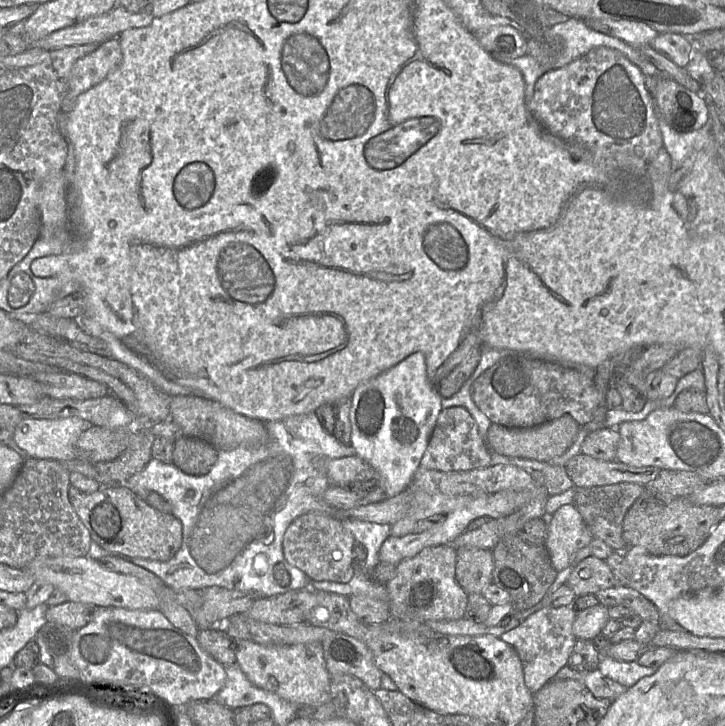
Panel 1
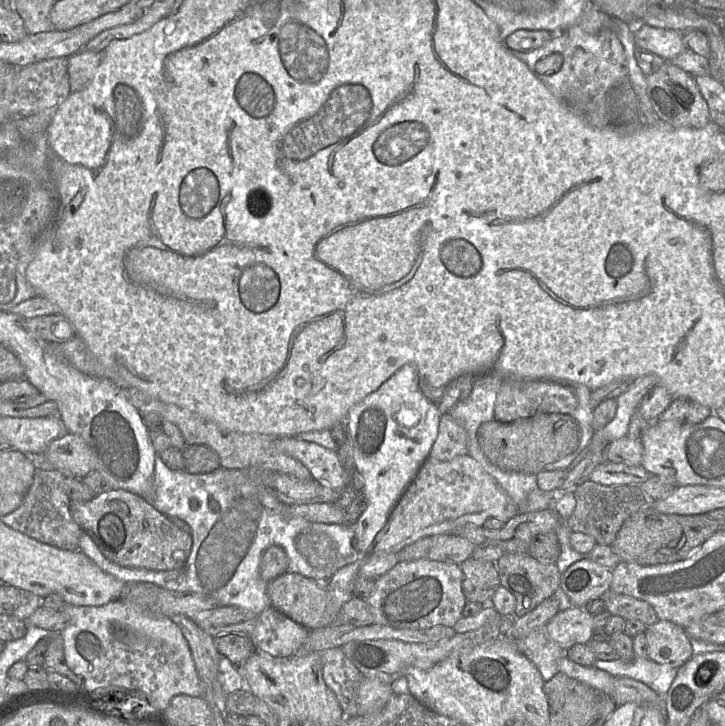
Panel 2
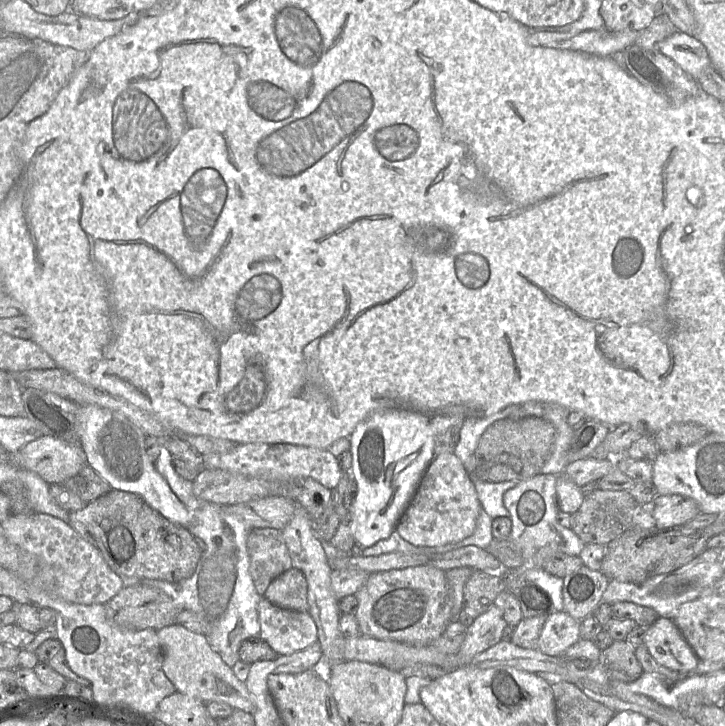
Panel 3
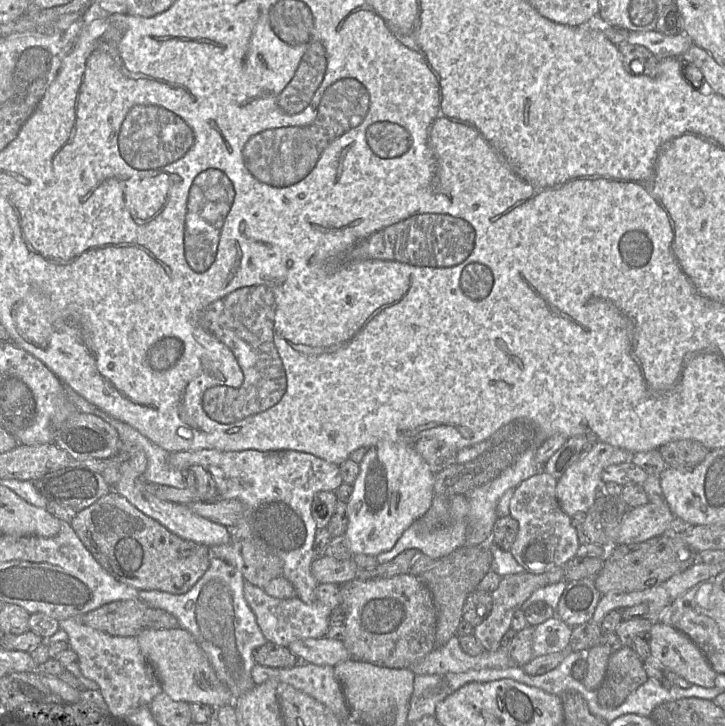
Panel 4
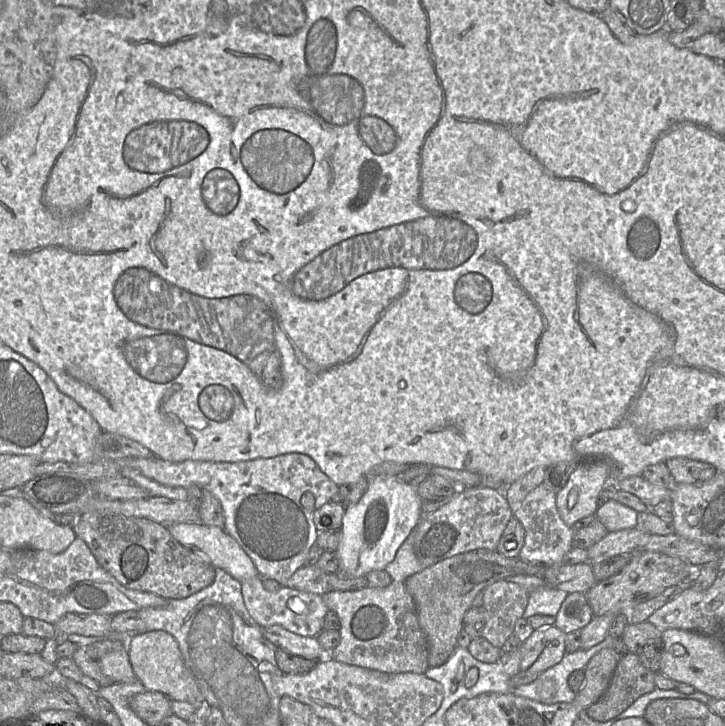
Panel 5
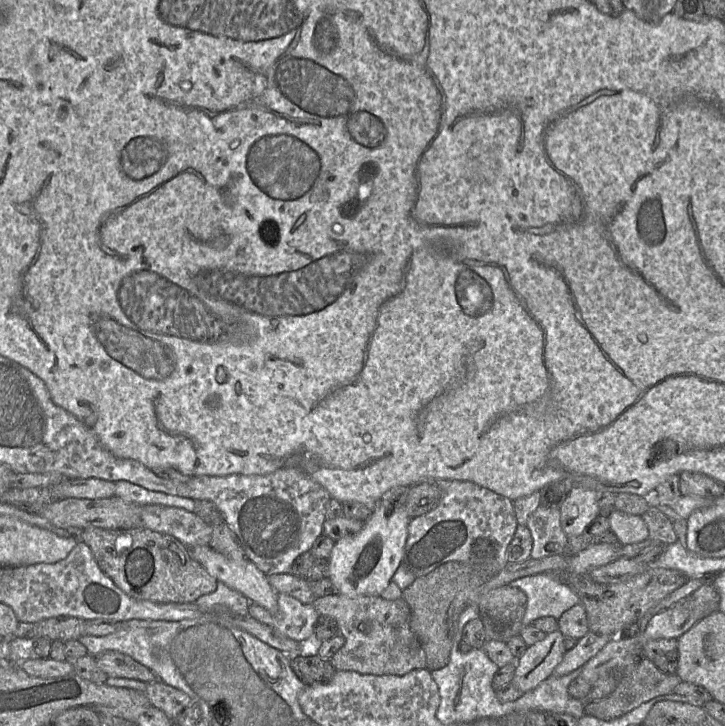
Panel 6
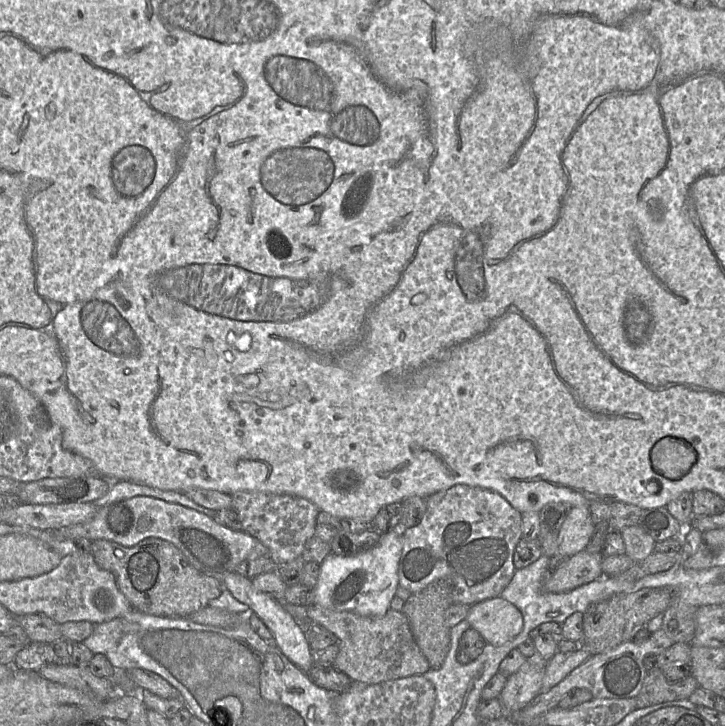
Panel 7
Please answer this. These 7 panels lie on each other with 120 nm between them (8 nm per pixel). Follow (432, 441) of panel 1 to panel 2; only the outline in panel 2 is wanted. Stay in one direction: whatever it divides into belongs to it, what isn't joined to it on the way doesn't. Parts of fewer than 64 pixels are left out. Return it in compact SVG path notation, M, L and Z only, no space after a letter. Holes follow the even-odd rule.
M450 413L442 414L438 435L427 459L443 462L462 455L468 455L466 430Z

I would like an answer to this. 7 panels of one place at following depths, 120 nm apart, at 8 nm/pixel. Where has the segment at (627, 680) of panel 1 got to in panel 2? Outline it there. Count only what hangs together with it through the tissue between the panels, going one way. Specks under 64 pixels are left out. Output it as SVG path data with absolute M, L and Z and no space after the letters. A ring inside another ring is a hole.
M635 657L632 661L597 660L595 663L615 677L627 677L644 683L661 698L667 694L678 672L677 668L640 657Z

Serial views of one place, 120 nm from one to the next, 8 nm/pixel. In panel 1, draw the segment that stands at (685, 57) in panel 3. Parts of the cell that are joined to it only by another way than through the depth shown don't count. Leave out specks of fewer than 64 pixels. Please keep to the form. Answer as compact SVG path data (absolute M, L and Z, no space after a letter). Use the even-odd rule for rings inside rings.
M588 18L584 23L596 31L616 37L631 46L650 45L659 34L645 23L633 20Z

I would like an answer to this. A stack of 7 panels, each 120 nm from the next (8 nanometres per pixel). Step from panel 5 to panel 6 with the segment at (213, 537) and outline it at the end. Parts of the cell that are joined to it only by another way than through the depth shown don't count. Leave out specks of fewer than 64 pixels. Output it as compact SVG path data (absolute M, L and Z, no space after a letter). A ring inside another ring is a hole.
M210 545L194 546L189 549L193 560L204 567L217 581L239 591L254 603L272 613L278 611L277 595L265 575L252 561L245 558L232 560L212 549Z

